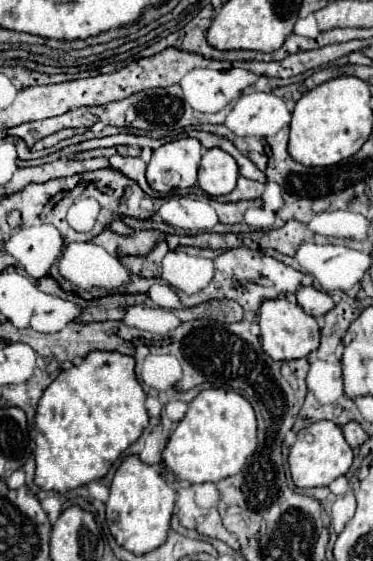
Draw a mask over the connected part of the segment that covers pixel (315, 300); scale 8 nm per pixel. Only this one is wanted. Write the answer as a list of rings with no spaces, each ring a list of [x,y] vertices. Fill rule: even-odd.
[[[305,286],[305,288],[297,290],[297,304],[303,308],[305,314],[309,314],[313,318],[327,314],[335,306],[335,302],[331,300],[331,296],[327,292],[315,290],[313,286]]]

